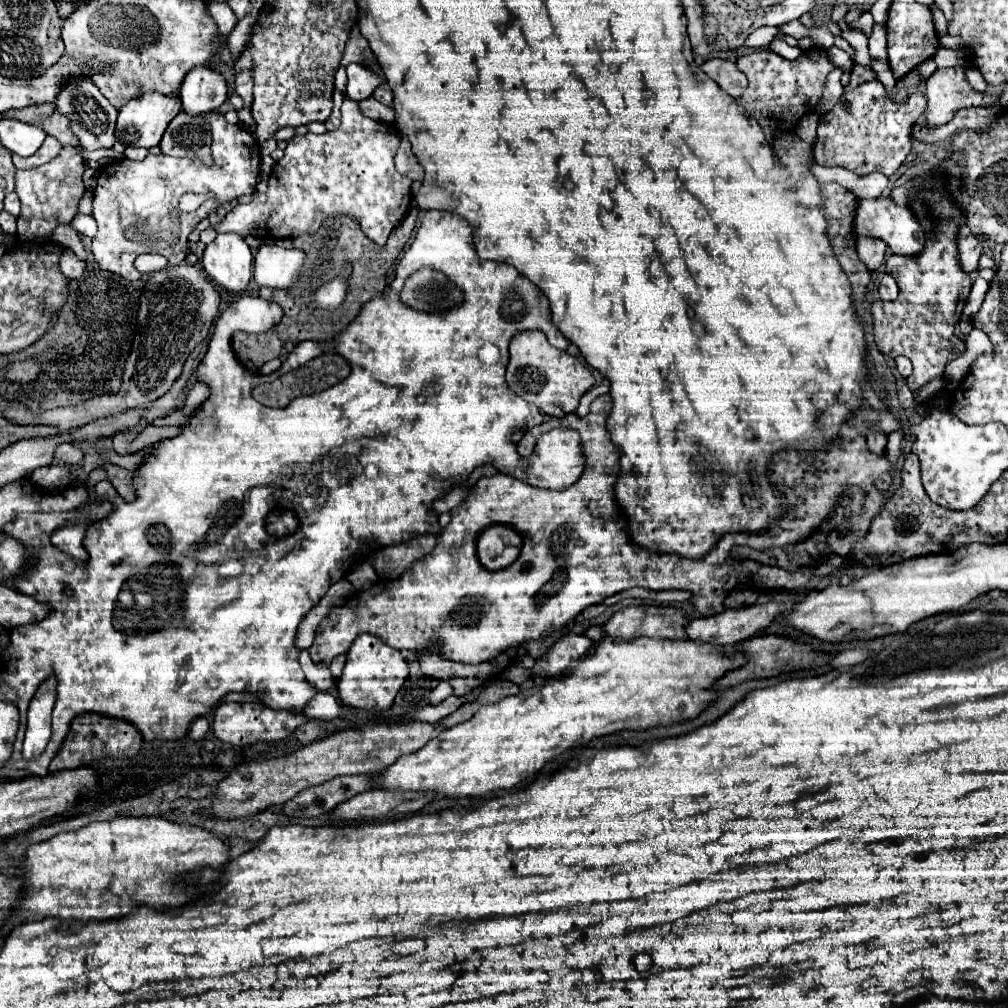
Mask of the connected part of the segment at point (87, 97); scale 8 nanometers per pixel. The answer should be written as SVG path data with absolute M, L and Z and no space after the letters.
M71 76L61 86L55 106L65 118L69 118L69 126L85 150L111 148L115 144L113 132L115 132L115 120L117 120L117 108L97 90L97 86L87 76Z

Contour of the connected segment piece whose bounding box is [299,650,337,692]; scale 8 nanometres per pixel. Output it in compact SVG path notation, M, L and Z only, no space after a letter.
M301 650L299 660L301 660L301 668L303 668L303 672L305 672L305 678L307 678L313 686L317 686L319 690L325 690L325 692L331 690L331 688L335 688L337 680L333 678L329 666L323 666L323 664L313 662L311 656L309 656L309 650Z

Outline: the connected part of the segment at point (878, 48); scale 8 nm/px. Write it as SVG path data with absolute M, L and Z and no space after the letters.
M879 24L873 26L873 34L869 36L869 54L873 60L887 62L887 32Z

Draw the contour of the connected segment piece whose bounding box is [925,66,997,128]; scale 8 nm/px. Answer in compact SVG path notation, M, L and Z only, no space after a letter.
M953 66L935 70L927 78L927 110L925 126L937 128L951 122L953 114L959 108L967 106L991 106L997 104L997 98L991 94L975 92L965 80L965 68Z

